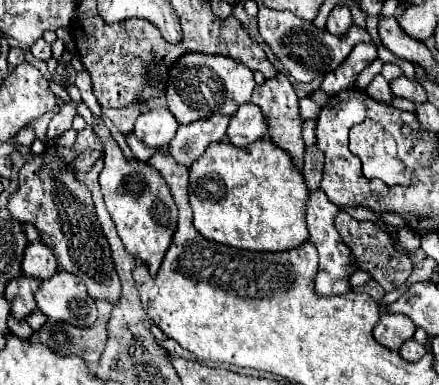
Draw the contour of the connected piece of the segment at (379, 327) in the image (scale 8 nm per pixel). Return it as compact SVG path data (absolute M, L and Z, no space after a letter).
M382 314L378 324L372 330L376 342L390 350L400 350L400 346L412 338L416 326L408 316L400 314Z

